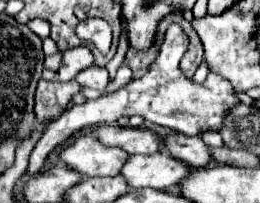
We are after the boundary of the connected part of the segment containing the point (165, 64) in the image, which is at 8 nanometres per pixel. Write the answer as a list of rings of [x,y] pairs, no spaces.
[[[176,22],[170,24],[164,34],[160,52],[144,78],[132,80],[130,84],[126,84],[124,88],[120,88],[112,94],[104,94],[96,100],[86,100],[80,106],[72,106],[58,120],[50,122],[46,126],[40,142],[36,142],[34,150],[30,154],[30,162],[24,172],[24,178],[40,174],[48,154],[54,148],[58,148],[60,144],[64,144],[76,132],[80,132],[84,128],[94,128],[100,124],[114,124],[120,116],[138,114],[138,116],[146,118],[148,122],[160,124],[160,126],[170,128],[184,136],[200,136],[204,130],[220,132],[228,118],[228,110],[238,106],[240,100],[238,100],[236,92],[232,90],[232,84],[226,78],[220,78],[220,74],[213,71],[209,73],[208,78],[202,84],[186,78],[180,70],[180,58],[186,52],[186,46],[188,46],[188,36],[184,34],[184,30],[180,30],[180,24],[176,24]]]

